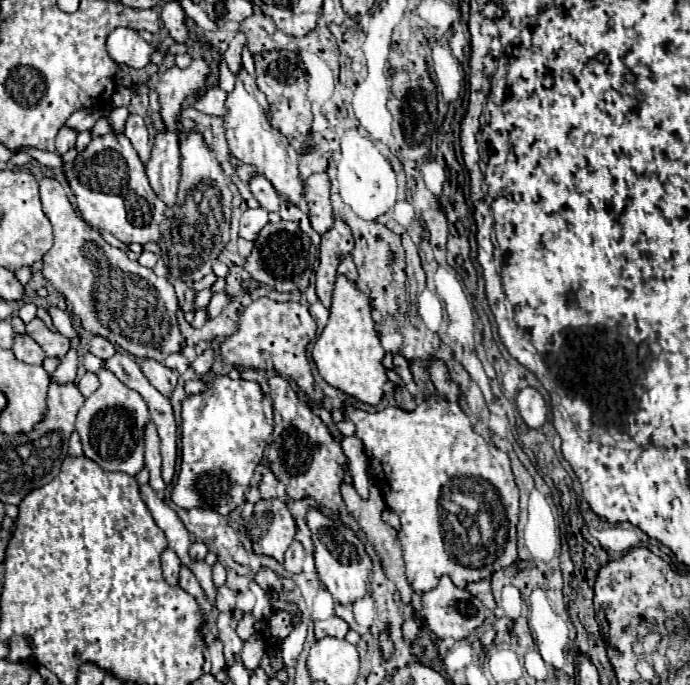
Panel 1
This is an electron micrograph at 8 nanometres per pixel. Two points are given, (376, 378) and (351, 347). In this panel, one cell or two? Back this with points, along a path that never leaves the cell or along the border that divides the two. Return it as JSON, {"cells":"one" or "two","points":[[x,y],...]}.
{"cells":"one","points":[[360,366]]}

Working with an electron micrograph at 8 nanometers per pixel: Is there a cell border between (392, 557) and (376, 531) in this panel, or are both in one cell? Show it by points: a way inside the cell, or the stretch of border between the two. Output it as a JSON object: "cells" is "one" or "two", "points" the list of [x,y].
{"cells":"one","points":[[389,545]]}

